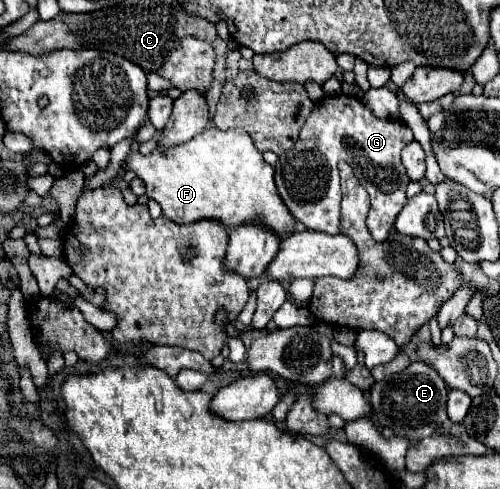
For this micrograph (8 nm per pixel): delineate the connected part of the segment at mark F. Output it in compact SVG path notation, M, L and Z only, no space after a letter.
M206 128L190 142L172 146L160 154L154 150L150 156L130 152L126 170L134 170L146 184L148 198L162 206L162 212L176 224L192 224L200 220L216 220L224 226L262 224L268 226L280 240L294 234L296 218L280 200L274 184L274 168L264 162L262 154L252 144L244 130L218 130Z

